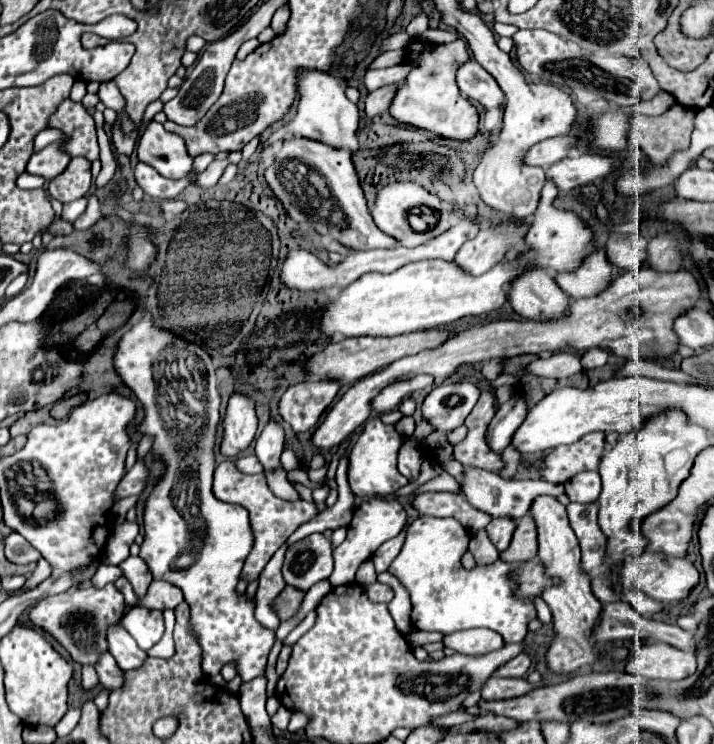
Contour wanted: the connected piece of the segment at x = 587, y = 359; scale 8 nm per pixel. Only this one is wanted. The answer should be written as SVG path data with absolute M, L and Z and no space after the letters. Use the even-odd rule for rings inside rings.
M590 348L590 350L586 350L586 352L582 354L580 360L582 360L582 368L584 368L584 370L600 368L600 366L606 364L606 360L608 360L608 352L602 350L602 348Z

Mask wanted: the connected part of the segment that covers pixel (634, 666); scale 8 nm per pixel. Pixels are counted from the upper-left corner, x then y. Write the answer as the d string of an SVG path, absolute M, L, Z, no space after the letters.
M664 642L637 645L626 664L626 672L640 678L682 680L696 672L696 656L684 650L674 650Z

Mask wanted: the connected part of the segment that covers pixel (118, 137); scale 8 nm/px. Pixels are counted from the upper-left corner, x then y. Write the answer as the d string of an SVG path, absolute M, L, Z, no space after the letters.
M112 130L112 142L114 142L114 148L118 150L118 154L126 154L130 156L134 152L134 146L136 146L136 140L140 136L140 130L136 132L122 132L122 130Z

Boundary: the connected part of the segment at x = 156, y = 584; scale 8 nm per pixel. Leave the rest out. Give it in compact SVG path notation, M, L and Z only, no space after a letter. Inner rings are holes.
M154 580L150 584L148 596L142 600L144 608L158 608L158 610L166 610L166 608L176 608L182 602L182 592L162 580Z

